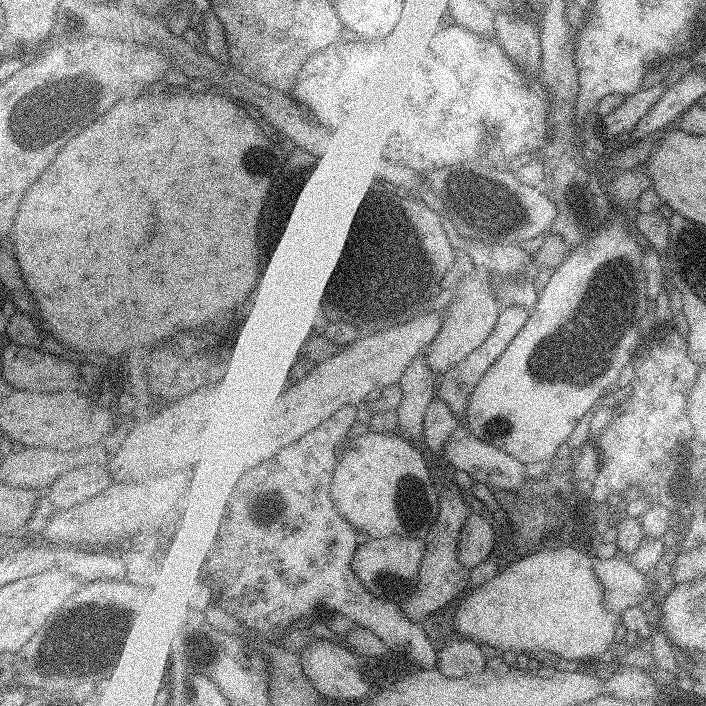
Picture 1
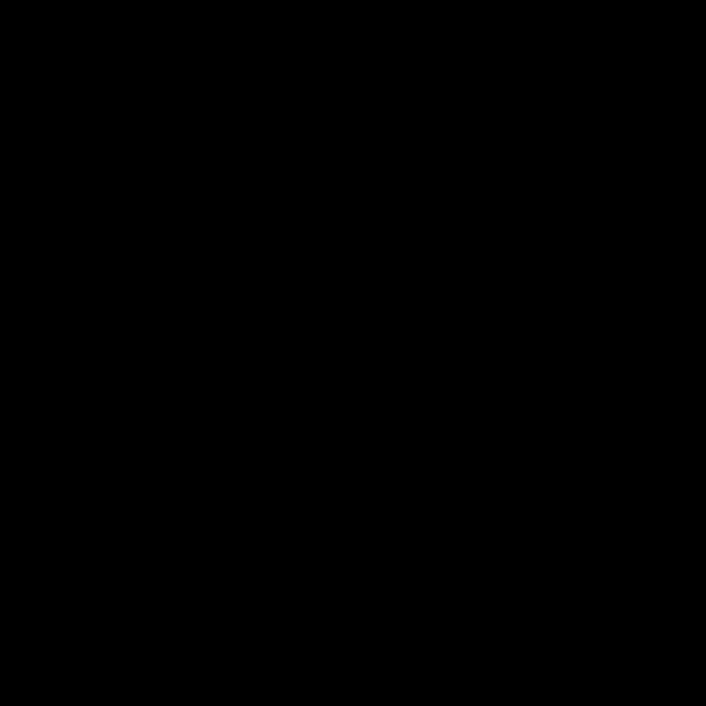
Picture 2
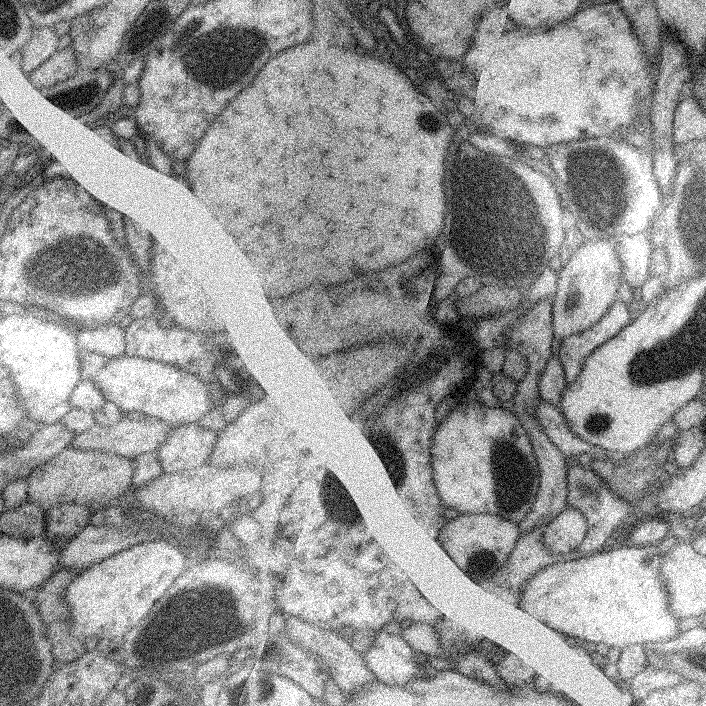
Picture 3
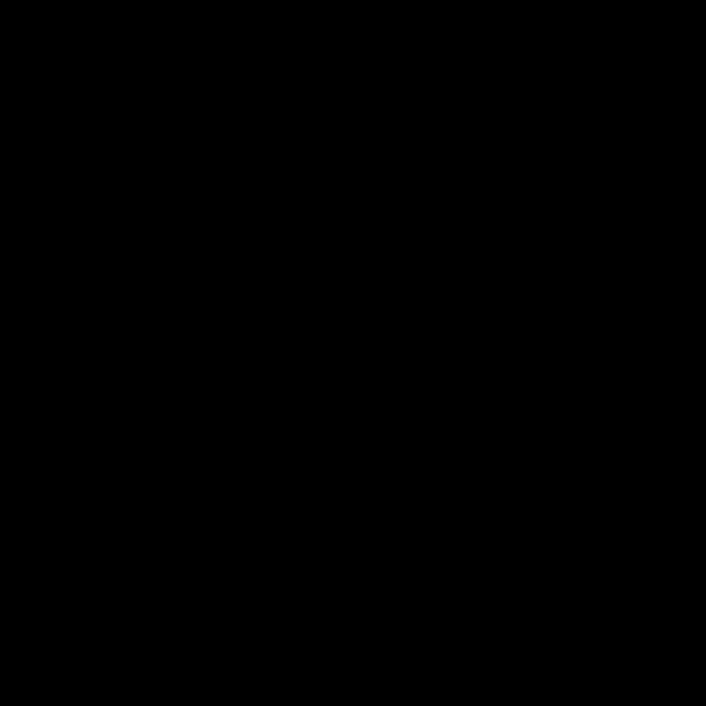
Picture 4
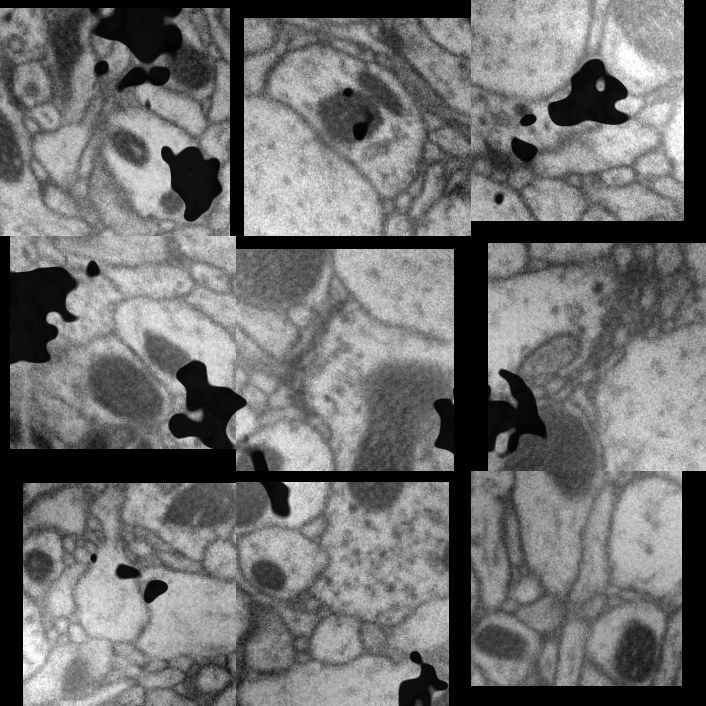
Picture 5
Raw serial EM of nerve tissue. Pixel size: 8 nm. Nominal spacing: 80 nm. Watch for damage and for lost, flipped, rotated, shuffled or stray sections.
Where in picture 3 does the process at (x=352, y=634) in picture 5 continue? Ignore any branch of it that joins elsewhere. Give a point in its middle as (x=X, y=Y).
(x=392, y=661)

